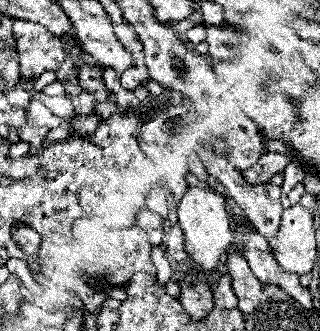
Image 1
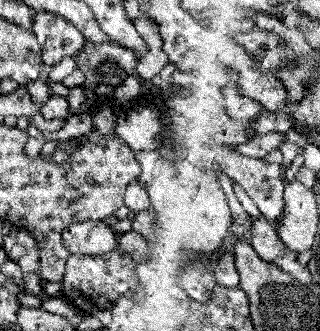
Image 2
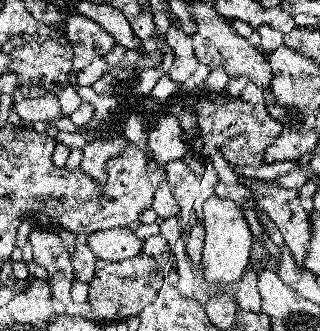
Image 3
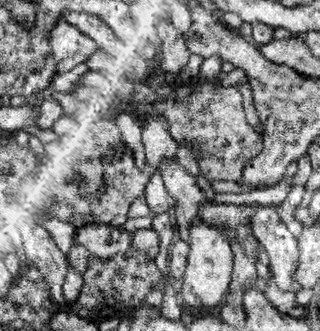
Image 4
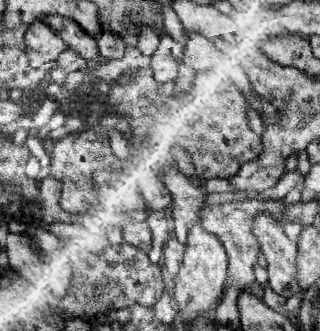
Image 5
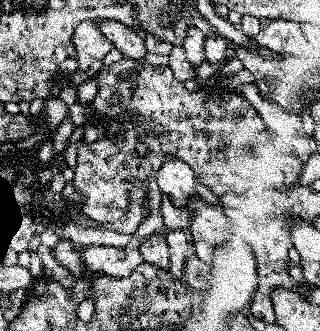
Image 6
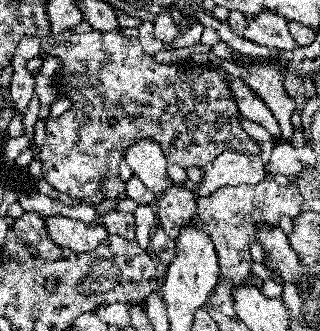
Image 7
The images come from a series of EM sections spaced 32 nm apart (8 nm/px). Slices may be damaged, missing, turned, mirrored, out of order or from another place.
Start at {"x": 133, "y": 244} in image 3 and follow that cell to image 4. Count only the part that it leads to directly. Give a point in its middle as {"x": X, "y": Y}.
{"x": 102, "y": 241}

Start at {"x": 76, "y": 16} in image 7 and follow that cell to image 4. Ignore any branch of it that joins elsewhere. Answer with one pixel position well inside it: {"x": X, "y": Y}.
{"x": 70, "y": 47}

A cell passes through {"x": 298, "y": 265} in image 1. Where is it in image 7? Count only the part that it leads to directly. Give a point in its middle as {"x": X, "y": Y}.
{"x": 306, "y": 238}

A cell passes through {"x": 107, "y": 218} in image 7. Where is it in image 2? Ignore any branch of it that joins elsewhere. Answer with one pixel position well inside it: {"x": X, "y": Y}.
{"x": 136, "y": 245}

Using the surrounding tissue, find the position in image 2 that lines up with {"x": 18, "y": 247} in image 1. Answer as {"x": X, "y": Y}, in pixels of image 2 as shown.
{"x": 13, "y": 255}

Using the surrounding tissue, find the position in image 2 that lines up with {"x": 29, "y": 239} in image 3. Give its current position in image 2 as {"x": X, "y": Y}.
{"x": 1, "y": 234}

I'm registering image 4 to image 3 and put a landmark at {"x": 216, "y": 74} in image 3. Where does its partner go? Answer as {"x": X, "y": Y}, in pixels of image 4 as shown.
{"x": 207, "y": 67}

